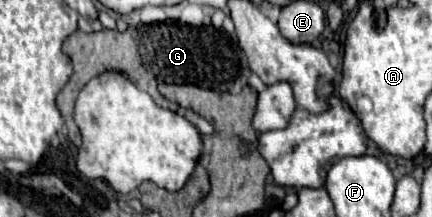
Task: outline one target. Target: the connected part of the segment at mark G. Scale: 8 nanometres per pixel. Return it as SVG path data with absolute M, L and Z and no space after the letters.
M175 20L159 22L159 24L137 24L135 28L127 28L125 32L103 29L99 32L83 34L77 30L71 34L63 50L73 60L73 76L57 94L57 108L65 120L69 130L69 140L79 146L81 134L77 124L73 122L73 106L77 100L79 90L97 74L105 70L117 70L129 76L129 80L137 80L143 72L151 72L153 76L163 76L165 82L179 82L179 84L201 84L201 86L221 86L229 90L239 76L241 60L231 36L215 26L187 26Z

